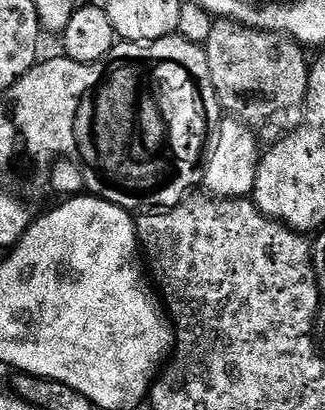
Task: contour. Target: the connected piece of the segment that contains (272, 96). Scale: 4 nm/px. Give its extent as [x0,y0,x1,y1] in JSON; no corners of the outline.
[205,21,309,145]

